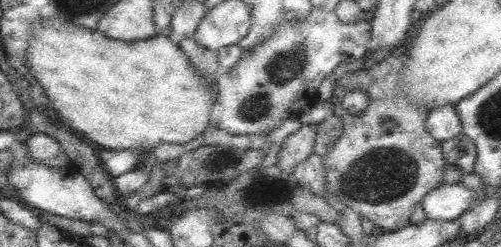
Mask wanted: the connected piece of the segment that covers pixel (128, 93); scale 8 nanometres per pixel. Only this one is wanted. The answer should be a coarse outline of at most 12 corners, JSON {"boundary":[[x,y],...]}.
{"boundary":[[30,27],[33,85],[101,147],[183,145],[216,89],[176,40]]}

